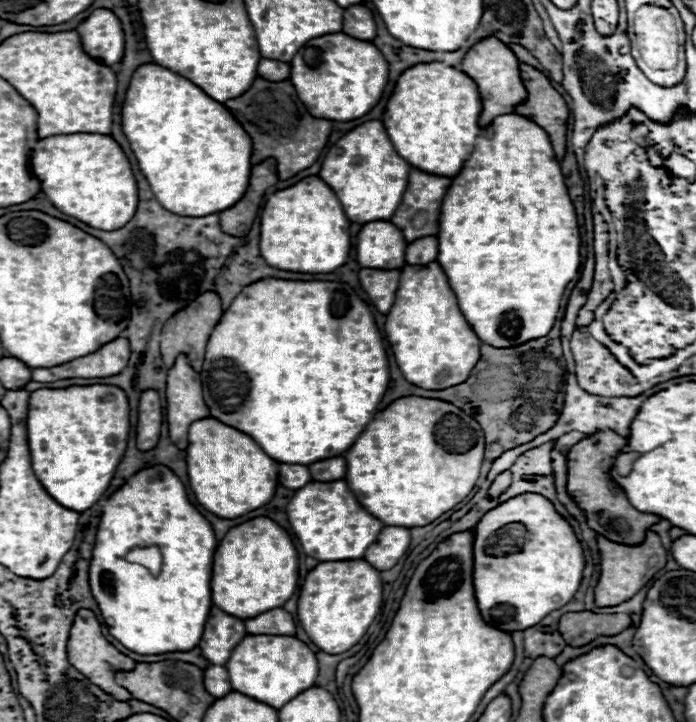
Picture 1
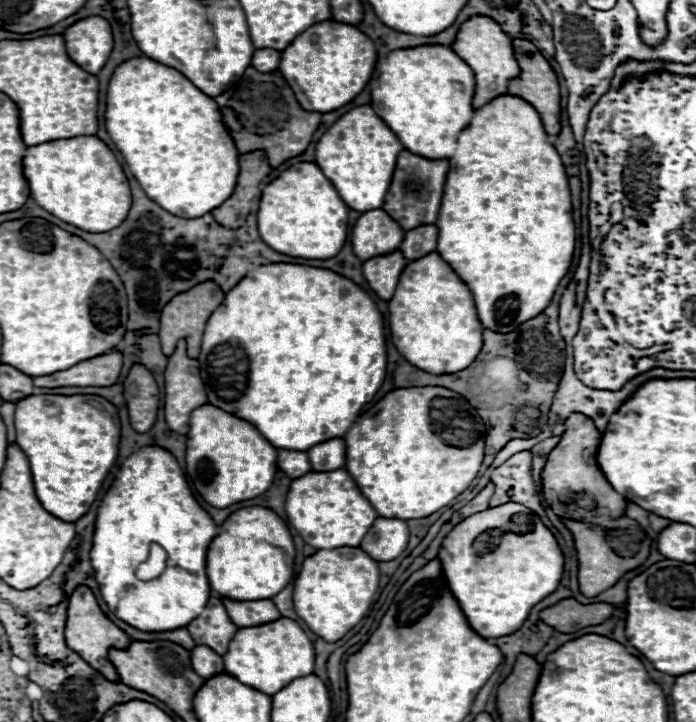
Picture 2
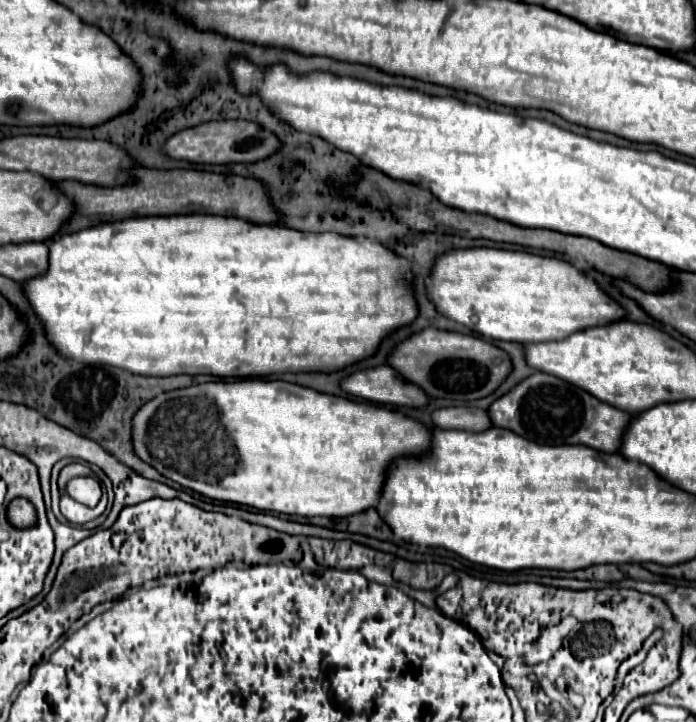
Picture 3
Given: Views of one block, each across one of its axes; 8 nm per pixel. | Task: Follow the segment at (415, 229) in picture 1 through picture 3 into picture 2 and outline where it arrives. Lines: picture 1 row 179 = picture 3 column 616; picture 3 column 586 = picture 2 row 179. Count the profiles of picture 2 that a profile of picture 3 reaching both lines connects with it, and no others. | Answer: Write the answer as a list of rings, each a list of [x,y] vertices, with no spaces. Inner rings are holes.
[[[404,150],[398,156],[398,166],[394,168],[394,176],[384,198],[382,210],[400,224],[404,232],[422,224],[436,224],[440,200],[444,194],[444,182],[448,174],[448,160],[426,160]]]

